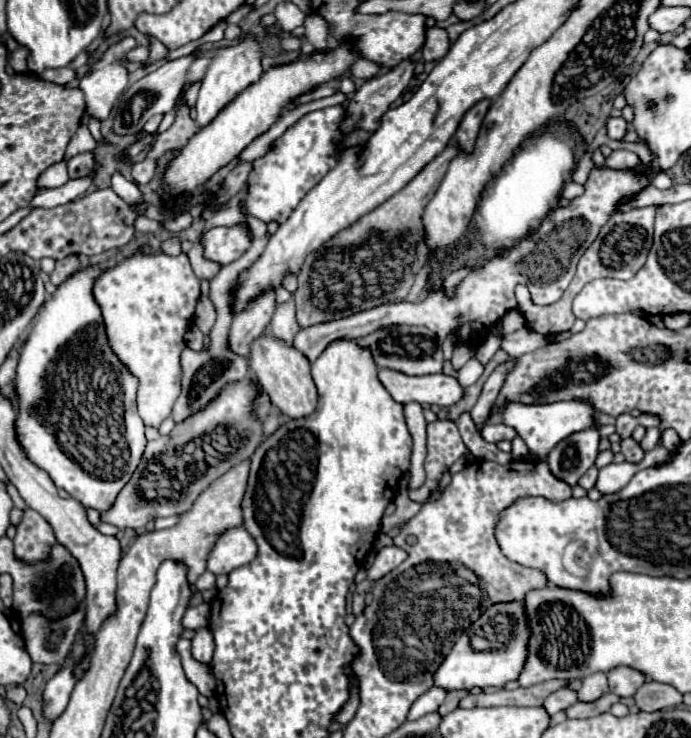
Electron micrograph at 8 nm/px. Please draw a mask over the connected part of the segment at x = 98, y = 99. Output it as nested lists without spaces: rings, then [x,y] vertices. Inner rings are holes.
[[[122,38],[112,44],[102,58],[92,66],[92,70],[80,80],[80,90],[86,96],[86,112],[104,120],[116,98],[128,86],[128,70],[124,66],[126,54],[136,48],[134,38]]]

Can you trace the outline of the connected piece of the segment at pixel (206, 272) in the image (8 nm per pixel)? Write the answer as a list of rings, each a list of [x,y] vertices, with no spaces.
[[[194,244],[192,250],[188,252],[188,258],[190,258],[190,264],[192,264],[192,270],[198,278],[206,278],[206,280],[212,280],[218,270],[222,268],[220,264],[214,264],[212,260],[206,260],[204,258],[204,252],[202,252],[202,244]]]

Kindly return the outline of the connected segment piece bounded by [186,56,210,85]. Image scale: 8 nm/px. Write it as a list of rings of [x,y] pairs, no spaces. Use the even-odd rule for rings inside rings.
[[[198,56],[196,60],[194,60],[194,64],[190,66],[190,70],[188,70],[188,76],[186,76],[186,84],[196,84],[196,82],[200,82],[202,80],[202,76],[204,76],[204,72],[206,72],[206,68],[208,68],[208,64],[210,64],[210,60],[208,58],[204,58],[204,56]]]

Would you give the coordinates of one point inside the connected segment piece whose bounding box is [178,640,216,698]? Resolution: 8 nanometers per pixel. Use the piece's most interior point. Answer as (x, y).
(199, 674)

